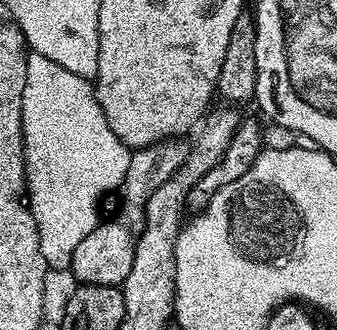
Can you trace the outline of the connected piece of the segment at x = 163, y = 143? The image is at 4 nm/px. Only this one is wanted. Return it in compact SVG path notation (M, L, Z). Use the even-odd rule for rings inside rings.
M168 138L132 151L129 169L119 187L119 212L109 220L100 221L73 250L69 270L78 283L120 287L129 276L135 257L135 242L146 224L148 198L171 180L176 170L187 160L190 147L183 142L185 141L179 138Z

